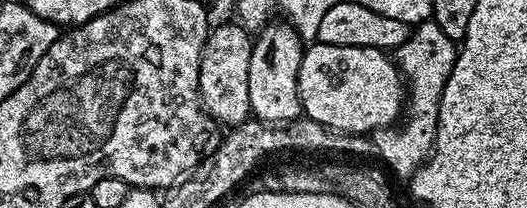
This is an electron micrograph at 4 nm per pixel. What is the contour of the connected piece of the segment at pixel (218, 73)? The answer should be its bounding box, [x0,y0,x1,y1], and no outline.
[199,21,253,128]

